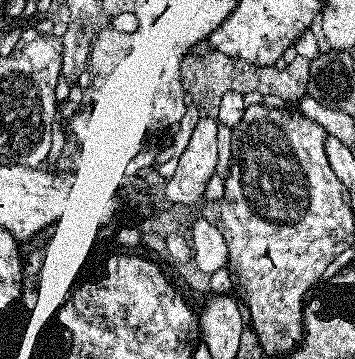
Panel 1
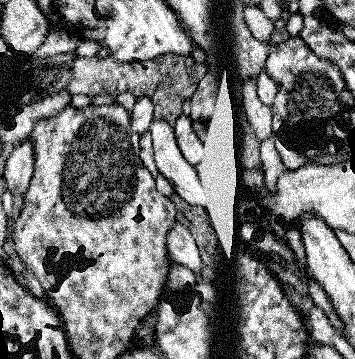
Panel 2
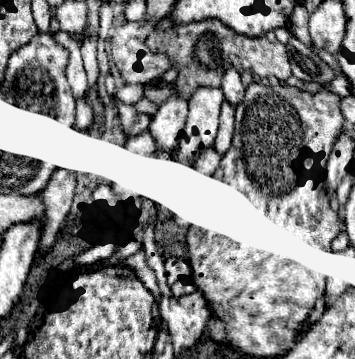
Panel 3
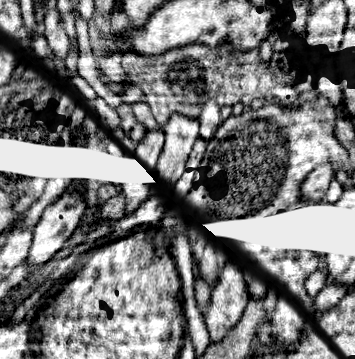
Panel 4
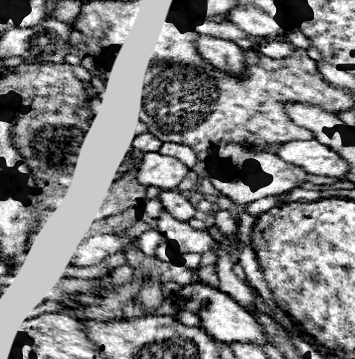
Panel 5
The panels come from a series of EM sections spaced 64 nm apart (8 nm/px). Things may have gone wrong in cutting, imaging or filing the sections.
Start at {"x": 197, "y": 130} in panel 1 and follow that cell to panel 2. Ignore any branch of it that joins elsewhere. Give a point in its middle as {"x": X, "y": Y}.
{"x": 170, "y": 165}

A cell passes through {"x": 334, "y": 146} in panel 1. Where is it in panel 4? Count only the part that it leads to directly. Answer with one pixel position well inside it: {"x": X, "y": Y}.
{"x": 316, "y": 185}

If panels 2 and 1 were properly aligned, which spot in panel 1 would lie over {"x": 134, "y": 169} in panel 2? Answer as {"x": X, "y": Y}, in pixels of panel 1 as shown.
{"x": 241, "y": 170}

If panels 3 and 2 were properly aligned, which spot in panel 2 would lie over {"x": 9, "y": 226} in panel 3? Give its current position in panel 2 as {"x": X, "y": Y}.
{"x": 318, "y": 207}

